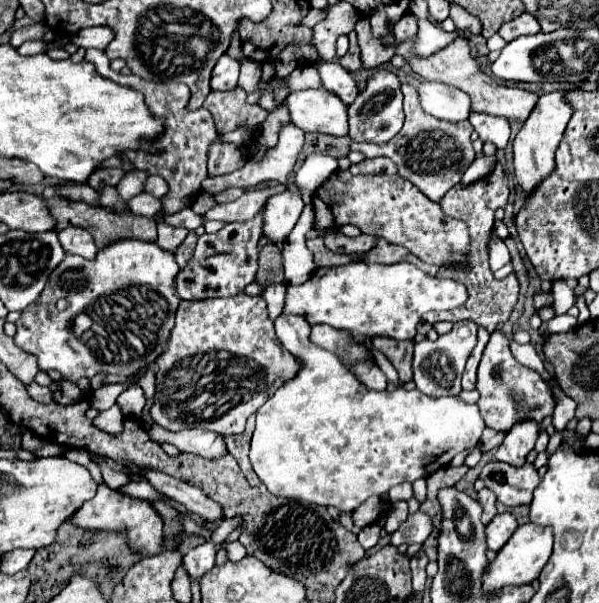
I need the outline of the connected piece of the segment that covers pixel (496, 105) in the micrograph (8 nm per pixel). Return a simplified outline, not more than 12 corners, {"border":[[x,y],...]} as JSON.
{"border":[[416,36],[402,56],[424,80],[466,92],[472,110],[524,122],[538,94],[496,84],[456,36],[428,58],[414,52]]}

